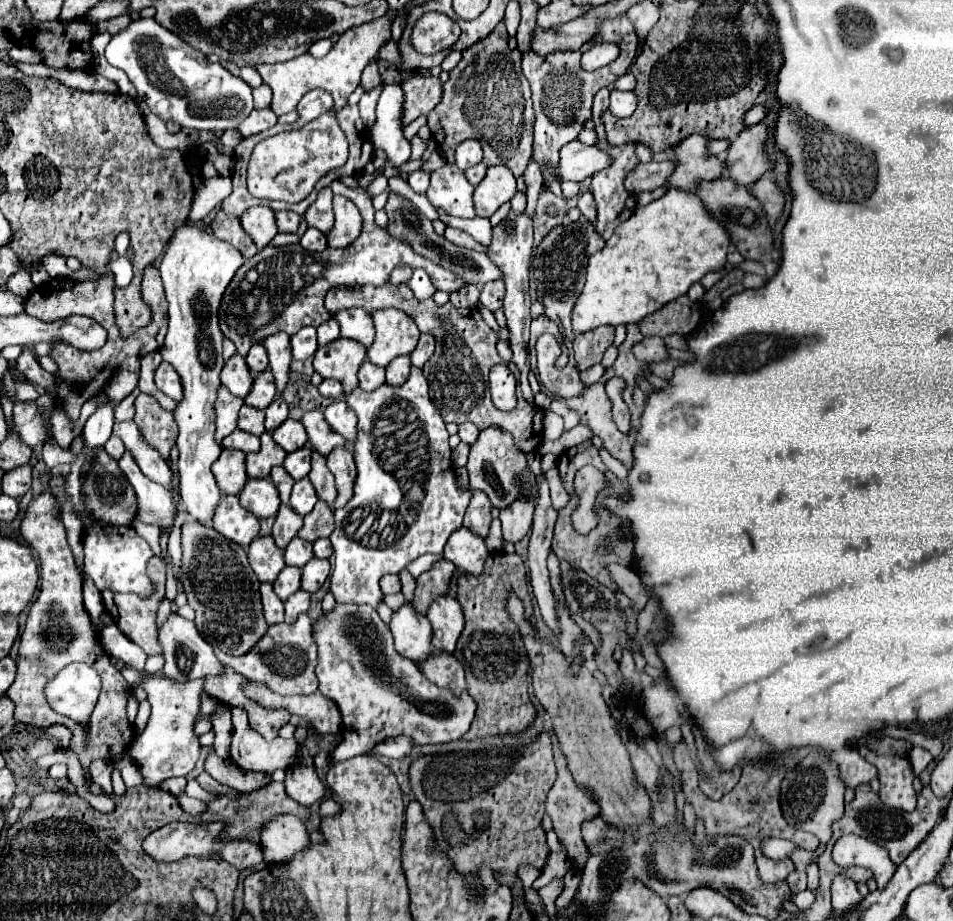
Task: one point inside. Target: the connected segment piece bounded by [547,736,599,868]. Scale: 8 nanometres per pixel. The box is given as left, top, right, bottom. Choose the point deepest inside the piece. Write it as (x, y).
(569, 807)

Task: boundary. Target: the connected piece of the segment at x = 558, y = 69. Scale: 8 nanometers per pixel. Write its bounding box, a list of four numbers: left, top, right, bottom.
[522,16,637,170]

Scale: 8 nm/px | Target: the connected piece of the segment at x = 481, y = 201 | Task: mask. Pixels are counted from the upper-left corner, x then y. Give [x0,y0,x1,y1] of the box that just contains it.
[473,166,515,218]

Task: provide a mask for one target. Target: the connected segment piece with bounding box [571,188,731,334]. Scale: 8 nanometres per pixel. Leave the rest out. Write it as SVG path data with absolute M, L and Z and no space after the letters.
M669 188L665 196L659 200L639 206L633 216L625 222L621 222L613 236L605 242L603 250L595 252L589 258L587 264L587 282L581 292L581 296L575 302L573 316L571 316L571 326L575 334L583 334L589 330L595 330L599 326L611 324L629 324L629 322L639 322L647 314L653 314L659 310L659 306L687 294L689 286L693 282L699 282L707 272L719 270L725 266L725 256L731 240L725 228L711 218L711 214L705 210L703 204L699 204L697 196L685 190L675 190Z

